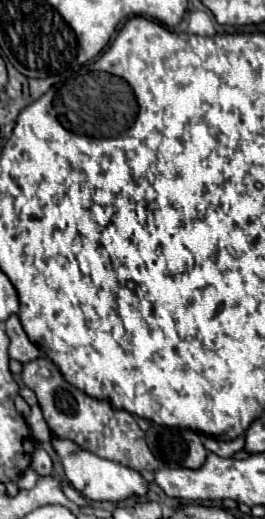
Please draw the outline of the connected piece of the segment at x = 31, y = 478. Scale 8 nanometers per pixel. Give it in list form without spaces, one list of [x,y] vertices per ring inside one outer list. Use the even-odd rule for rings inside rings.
[[[31,468],[25,470],[24,473],[18,480],[17,484],[20,489],[30,489],[36,485],[40,476],[34,472]]]

